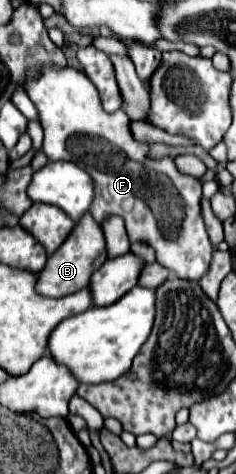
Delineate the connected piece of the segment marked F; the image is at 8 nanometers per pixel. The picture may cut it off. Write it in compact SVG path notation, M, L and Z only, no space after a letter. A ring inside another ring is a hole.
M29 68L27 72L27 94L39 110L41 126L45 132L43 152L49 160L71 160L79 164L95 184L95 196L89 206L91 216L103 224L111 216L121 216L131 242L147 242L157 252L157 262L163 264L169 272L177 274L183 280L199 280L211 262L211 242L205 232L201 216L201 180L183 174L177 170L173 158L165 156L159 160L149 158L149 144L137 142L129 128L129 116L123 110L105 112L101 106L99 90L85 76L85 72L75 68Z

